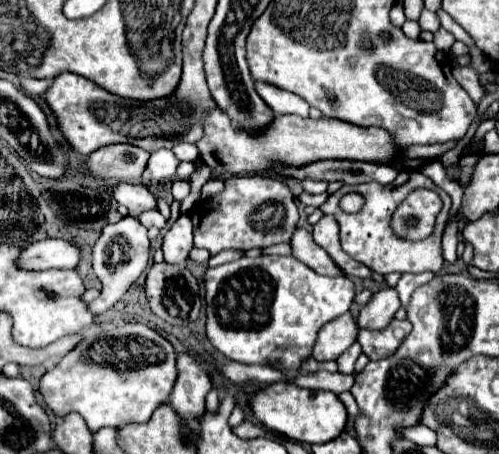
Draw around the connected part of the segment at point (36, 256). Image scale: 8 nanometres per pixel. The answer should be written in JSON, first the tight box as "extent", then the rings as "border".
{"extent":[19,238,81,270],"border":[[[47,238],[25,248],[19,258],[19,264],[23,264],[29,270],[41,270],[41,268],[75,270],[79,260],[81,260],[81,252],[75,244],[63,238]]]}

